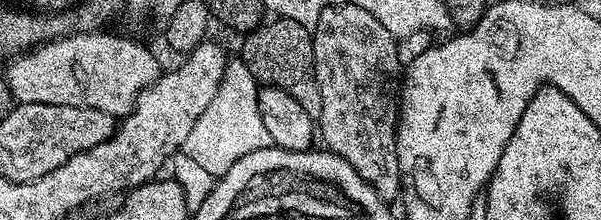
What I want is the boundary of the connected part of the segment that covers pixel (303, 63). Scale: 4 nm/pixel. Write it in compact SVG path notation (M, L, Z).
M275 17L270 21L243 37L246 39L243 40L240 51L242 62L258 83L288 92L288 96L292 96L292 100L296 100L296 104L300 104L300 108L304 108L304 112L316 120L320 116L322 105L314 71L314 35L307 27L296 24L296 20Z

